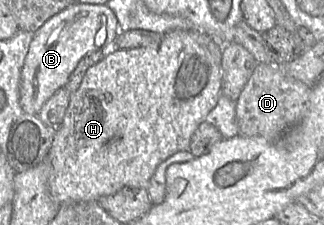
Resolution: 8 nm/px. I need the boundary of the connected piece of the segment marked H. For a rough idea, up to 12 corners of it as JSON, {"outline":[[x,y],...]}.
{"outline":[[210,36],[112,47],[47,159],[59,203],[148,188],[223,73]]}

